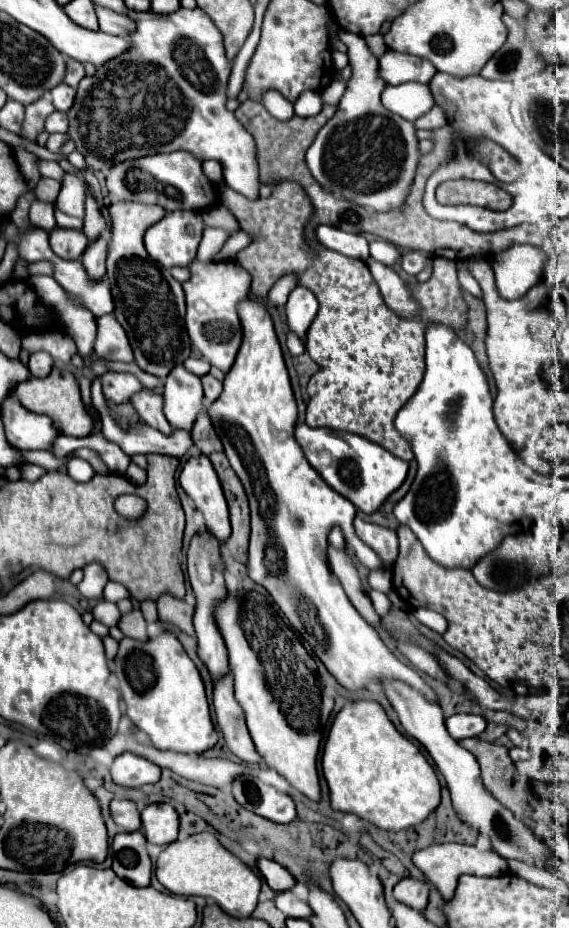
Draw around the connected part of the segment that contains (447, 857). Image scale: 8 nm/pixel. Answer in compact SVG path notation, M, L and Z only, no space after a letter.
M432 844L420 852L414 854L414 864L426 874L428 882L432 882L444 900L450 900L456 890L456 882L462 874L474 874L474 876L502 876L508 872L508 860L498 856L492 850L478 850L476 846L470 844Z

